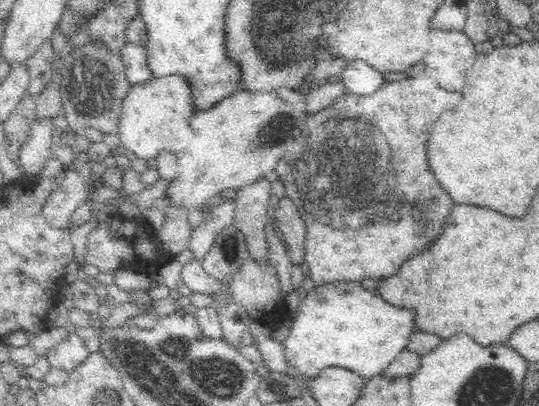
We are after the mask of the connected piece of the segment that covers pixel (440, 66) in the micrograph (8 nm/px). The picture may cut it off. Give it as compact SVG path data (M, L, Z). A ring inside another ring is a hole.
M432 28L430 47L422 61L441 87L455 91L463 87L465 73L473 65L479 50L480 47L464 30L444 31Z

